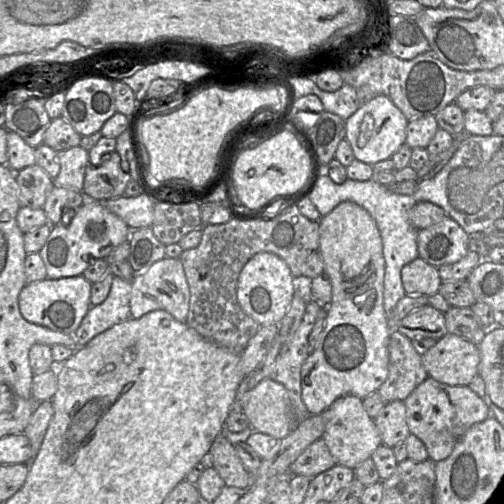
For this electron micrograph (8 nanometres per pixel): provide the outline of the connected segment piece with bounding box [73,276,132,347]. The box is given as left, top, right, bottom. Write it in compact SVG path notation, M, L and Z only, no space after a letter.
M114 276L107 298L102 303L91 306L74 331L73 338L78 347L85 345L113 325L131 318L129 305L131 282Z

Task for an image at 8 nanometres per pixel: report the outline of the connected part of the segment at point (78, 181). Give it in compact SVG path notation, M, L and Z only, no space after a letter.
M80 145L57 152L60 172L54 178L55 187L82 191L85 171L89 165L89 153Z

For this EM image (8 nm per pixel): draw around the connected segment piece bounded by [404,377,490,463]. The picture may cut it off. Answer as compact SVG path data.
M431 377L415 388L404 401L406 422L411 434L426 446L429 458L435 463L446 459L468 429L490 416L486 402L469 386L450 386Z

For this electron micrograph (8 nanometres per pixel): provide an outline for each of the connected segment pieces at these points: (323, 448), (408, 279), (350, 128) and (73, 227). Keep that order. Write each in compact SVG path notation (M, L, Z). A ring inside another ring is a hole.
M320 438L305 448L290 466L291 475L314 477L337 465L325 441Z
M420 257L402 268L401 280L406 295L425 295L429 297L436 294L442 285L438 268Z
M377 95L345 120L345 140L349 142L356 160L374 165L391 158L405 143L408 122L403 112L387 96Z
M87 200L76 211L68 225L52 226L51 233L40 250L47 278L59 279L80 276L87 267L97 259L107 258L108 255L124 241L128 241L131 230L116 214L109 211L99 201Z

